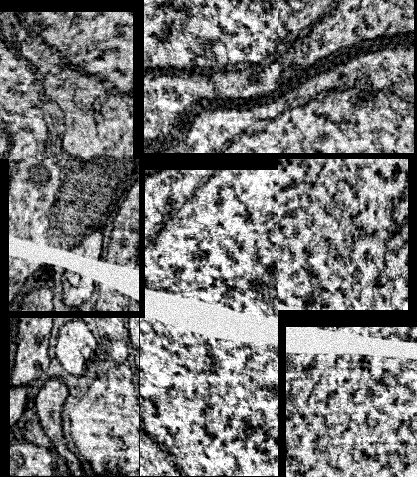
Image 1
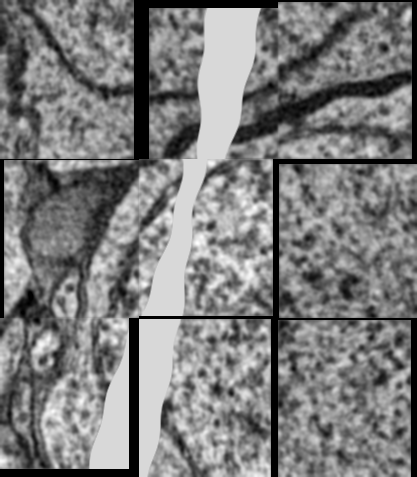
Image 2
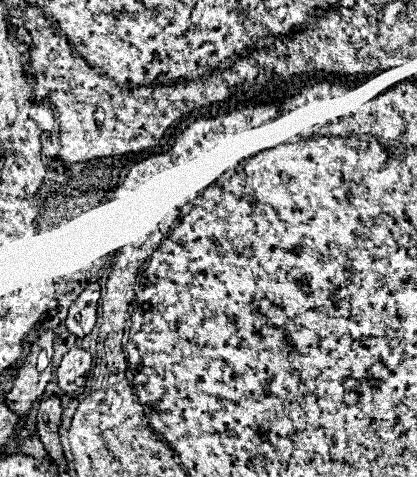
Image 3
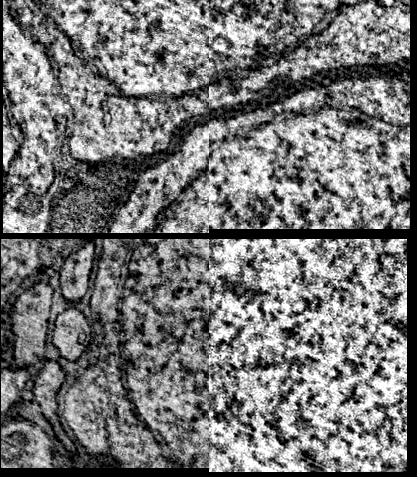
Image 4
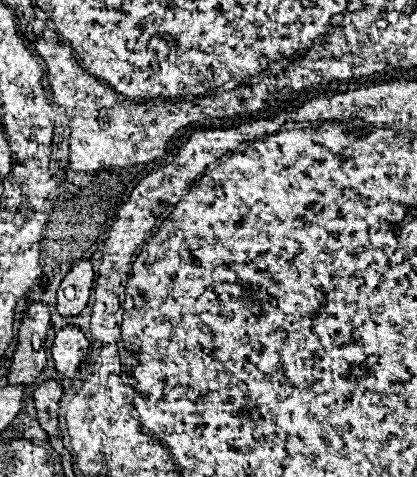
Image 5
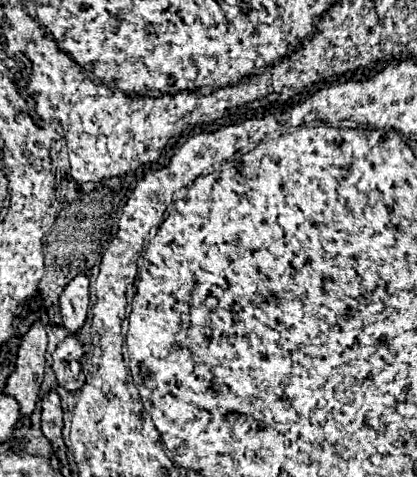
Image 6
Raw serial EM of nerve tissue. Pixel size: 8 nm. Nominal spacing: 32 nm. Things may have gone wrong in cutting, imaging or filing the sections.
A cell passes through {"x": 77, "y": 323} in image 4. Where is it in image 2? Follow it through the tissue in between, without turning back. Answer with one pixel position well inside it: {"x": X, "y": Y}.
{"x": 48, "y": 342}

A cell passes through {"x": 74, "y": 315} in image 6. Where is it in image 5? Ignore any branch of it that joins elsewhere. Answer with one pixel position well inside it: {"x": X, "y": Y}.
{"x": 73, "y": 294}

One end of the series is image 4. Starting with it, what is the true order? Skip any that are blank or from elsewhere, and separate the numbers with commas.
4, 1, 5, 3, 2, 6

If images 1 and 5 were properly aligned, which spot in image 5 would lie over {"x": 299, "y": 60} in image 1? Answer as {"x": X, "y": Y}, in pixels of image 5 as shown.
{"x": 294, "y": 83}

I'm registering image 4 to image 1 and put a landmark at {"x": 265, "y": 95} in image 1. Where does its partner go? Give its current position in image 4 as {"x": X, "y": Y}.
{"x": 244, "y": 104}

